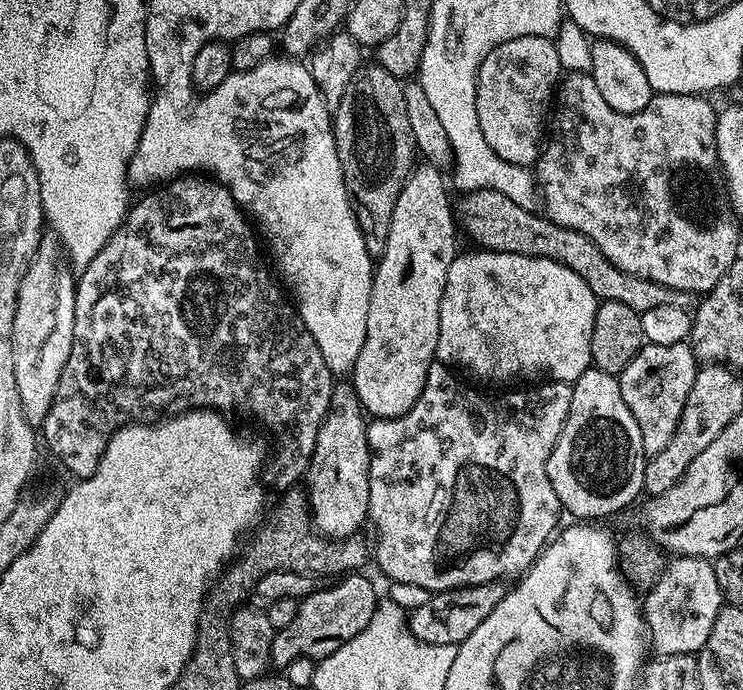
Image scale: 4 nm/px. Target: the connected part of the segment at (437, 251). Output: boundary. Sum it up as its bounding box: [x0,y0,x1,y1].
[350,162,458,420]

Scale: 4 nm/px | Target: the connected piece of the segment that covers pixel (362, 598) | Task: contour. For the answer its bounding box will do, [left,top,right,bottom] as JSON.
[271,574,378,670]

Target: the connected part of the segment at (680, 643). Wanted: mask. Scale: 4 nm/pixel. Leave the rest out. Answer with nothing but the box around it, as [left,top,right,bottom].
[642,556,722,656]

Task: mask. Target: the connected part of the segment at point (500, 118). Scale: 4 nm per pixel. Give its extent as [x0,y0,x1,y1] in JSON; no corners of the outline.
[476,36,562,166]

